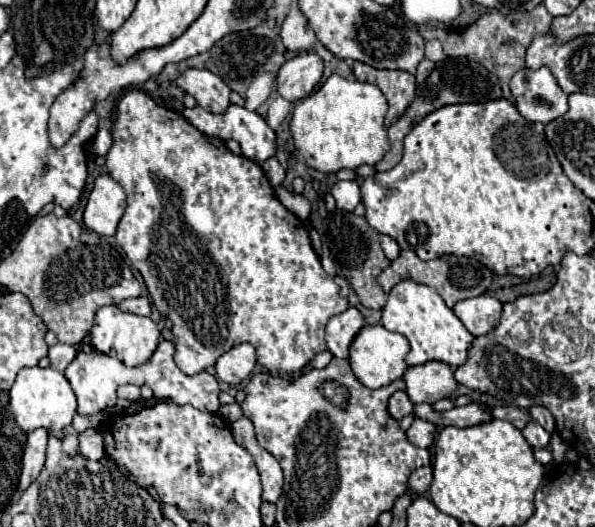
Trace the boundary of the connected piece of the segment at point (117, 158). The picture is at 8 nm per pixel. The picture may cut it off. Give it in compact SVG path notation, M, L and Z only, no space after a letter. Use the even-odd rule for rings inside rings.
M128 90L118 100L118 104L116 104L116 120L112 122L112 130L110 132L112 132L112 140L114 142L112 142L110 152L106 154L106 170L128 194L128 208L126 208L124 216L120 218L116 240L124 248L124 252L130 258L132 266L138 268L138 272L142 274L156 310L162 316L168 316L172 320L172 324L174 324L174 328L172 328L172 332L174 332L174 346L176 346L174 360L176 360L178 368L184 374L190 374L190 376L196 374L196 372L208 370L208 368L214 366L218 356L222 356L232 346L242 344L242 342L248 342L248 344L254 346L258 364L262 364L266 370L270 370L270 372L286 372L286 374L300 372L316 354L324 352L326 350L326 340L324 340L326 322L334 314L344 312L348 308L348 300L340 298L338 286L336 286L334 278L324 272L324 268L320 264L320 258L314 254L314 250L310 246L310 236L308 236L304 224L300 222L298 216L294 216L288 208L282 206L282 202L274 194L274 188L270 186L268 178L264 176L262 168L256 162L252 162L252 160L248 160L244 156L232 154L226 148L224 140L210 138L210 136L202 134L180 112L168 110L164 106L158 106L142 90ZM202 194L210 196L210 204L200 204L200 196Z

